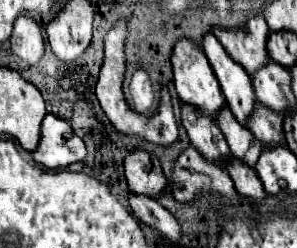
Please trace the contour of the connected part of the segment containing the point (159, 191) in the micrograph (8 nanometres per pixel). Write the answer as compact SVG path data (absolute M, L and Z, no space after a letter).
M132 152L124 160L126 180L132 194L142 194L158 200L166 190L166 176L160 168L160 162L152 158L148 152Z

